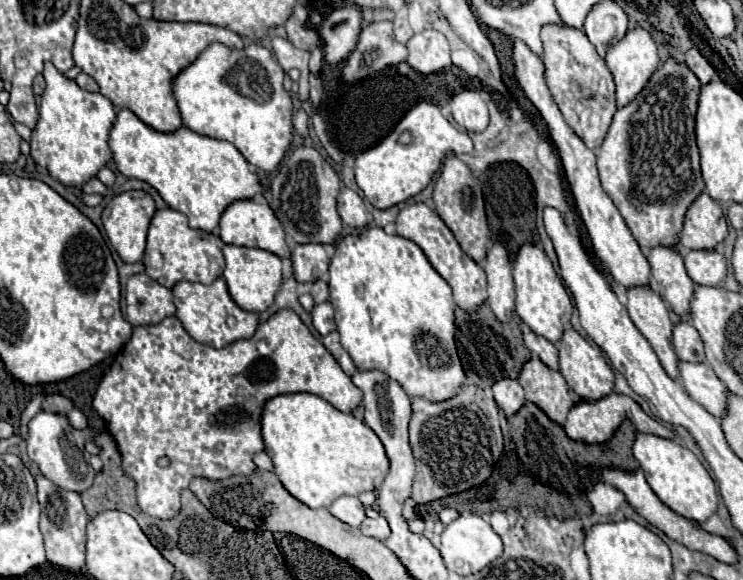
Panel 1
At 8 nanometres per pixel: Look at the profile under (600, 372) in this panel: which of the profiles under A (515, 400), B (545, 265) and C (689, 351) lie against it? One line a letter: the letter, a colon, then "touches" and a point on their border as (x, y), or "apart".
A: apart
B: touches (563, 334)
C: apart

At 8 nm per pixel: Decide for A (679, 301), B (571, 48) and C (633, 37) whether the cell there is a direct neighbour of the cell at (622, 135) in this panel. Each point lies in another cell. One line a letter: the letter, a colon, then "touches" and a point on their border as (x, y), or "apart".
A: touches (661, 245)
B: touches (607, 131)
C: touches (641, 88)

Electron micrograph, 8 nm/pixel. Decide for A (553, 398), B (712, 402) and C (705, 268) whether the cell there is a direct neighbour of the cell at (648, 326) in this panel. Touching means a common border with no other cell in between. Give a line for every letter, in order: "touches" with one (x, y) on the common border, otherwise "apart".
A: apart
B: touches (677, 368)
C: apart

